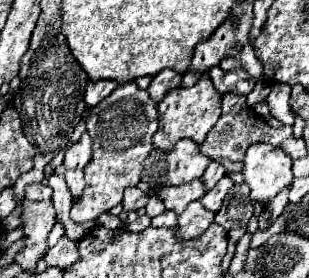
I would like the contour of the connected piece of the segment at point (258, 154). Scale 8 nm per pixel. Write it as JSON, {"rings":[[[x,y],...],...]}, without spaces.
{"rings":[[[267,143],[249,145],[243,159],[243,179],[251,187],[251,199],[269,203],[283,187],[291,185],[291,157]]]}

